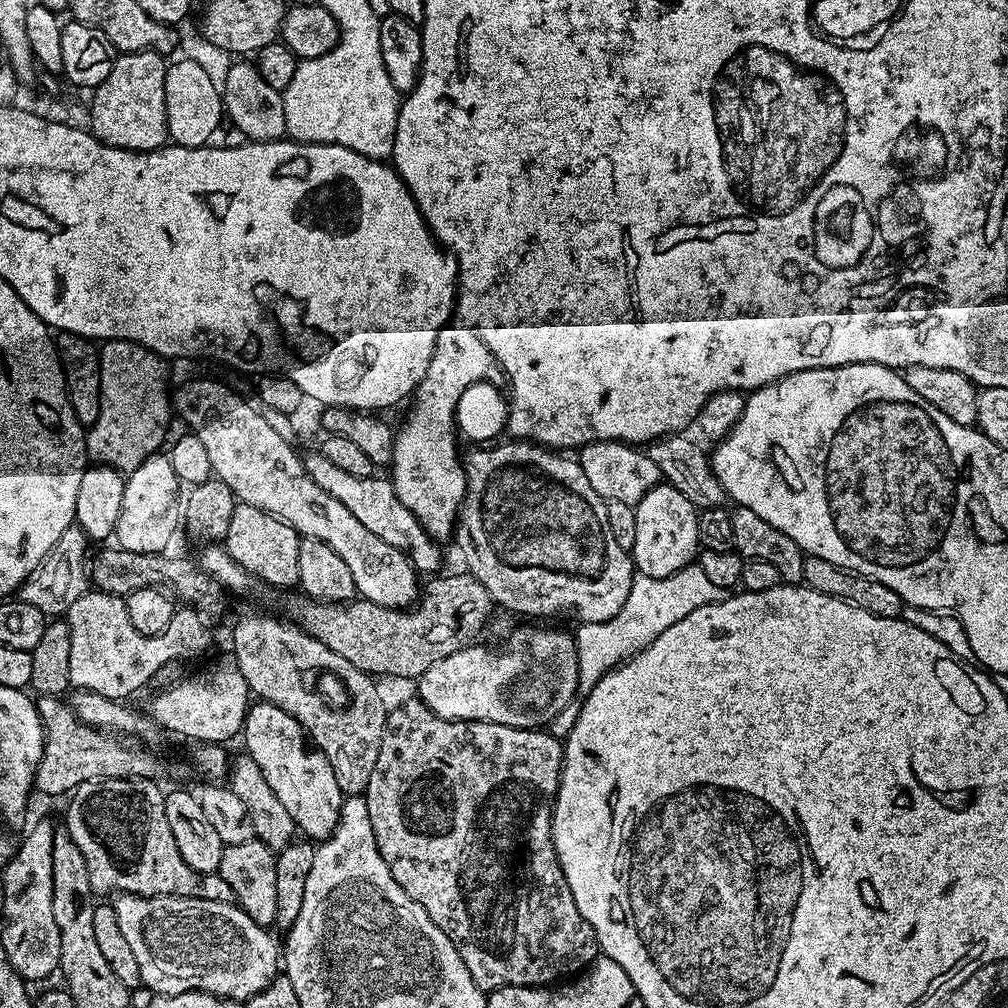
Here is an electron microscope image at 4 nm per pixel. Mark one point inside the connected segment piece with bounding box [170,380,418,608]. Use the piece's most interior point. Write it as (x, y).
(264, 470)

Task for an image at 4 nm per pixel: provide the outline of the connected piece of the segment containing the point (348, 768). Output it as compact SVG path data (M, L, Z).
M248 612L232 628L232 652L236 669L246 678L249 693L265 704L273 704L297 720L318 751L330 762L340 791L345 796L358 796L368 791L370 774L374 774L374 762L378 762L378 750L382 746L384 723L389 709L376 689L377 681L369 673L358 670L342 654L334 654L330 646L322 646L318 638L306 634L300 625L267 616L264 612Z

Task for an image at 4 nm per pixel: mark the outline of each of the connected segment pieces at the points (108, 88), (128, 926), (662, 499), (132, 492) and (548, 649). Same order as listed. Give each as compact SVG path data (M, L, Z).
M151 50L146 52L126 52L117 55L114 66L110 70L110 74L106 74L106 78L98 85L97 88L91 93L92 102L90 101L91 111L91 123L90 131L93 136L96 136L104 144L109 144L115 148L125 148L131 152L149 152L155 148L163 148L169 143L167 118L166 118L166 91L163 85L166 82L166 72L168 64L166 63L165 57L161 53L153 52Z
M120 894L115 897L114 907L116 913L118 914L118 926L122 929L122 935L126 938L126 943L130 946L130 950L134 950L134 958L138 962L138 970L140 971L140 983L146 989L149 988L149 993L155 994L157 996L173 996L174 994L182 994L183 992L209 992L215 996L225 996L228 1000L239 1000L241 1002L247 1002L251 996L258 994L267 986L271 980L278 975L278 969L282 964L282 952L278 947L278 940L275 940L271 936L269 929L263 924L255 924L249 917L246 915L240 907L235 903L223 904L222 902L214 902L213 900L199 900L193 896L129 896L127 894Z
M666 482L655 484L642 498L642 502L635 504L636 528L634 546L631 558L635 571L650 578L666 578L687 564L693 563L701 551L698 538L698 510L674 486Z
M159 452L127 475L123 490L122 512L116 527L117 545L134 553L167 551L181 521L179 478L174 472L169 455Z
M524 628L509 638L501 648L487 648L473 642L442 662L434 662L418 678L418 699L438 718L447 720L485 720L515 728L540 728L551 725L575 696L578 696L578 654L576 637L569 632L551 632L548 628Z

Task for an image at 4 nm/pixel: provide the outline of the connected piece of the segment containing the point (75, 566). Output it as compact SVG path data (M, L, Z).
M73 526L54 542L50 554L31 572L18 589L19 599L30 602L30 606L38 606L46 618L63 617L90 590L90 541L88 535L78 526Z

